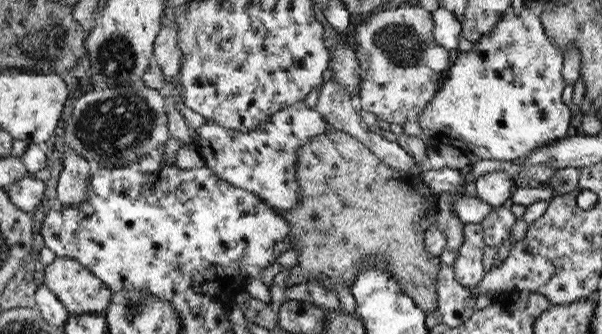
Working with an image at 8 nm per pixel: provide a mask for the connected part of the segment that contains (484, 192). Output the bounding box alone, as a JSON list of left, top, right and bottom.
[474,171,519,207]

